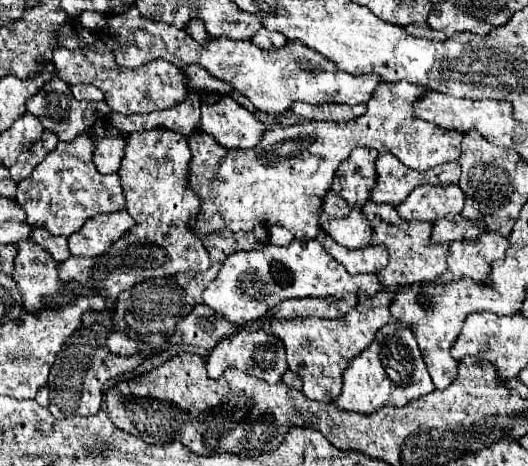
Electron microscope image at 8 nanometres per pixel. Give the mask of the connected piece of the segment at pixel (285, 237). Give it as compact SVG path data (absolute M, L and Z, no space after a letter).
M275 225L275 227L269 229L269 241L271 241L273 245L289 245L289 243L293 241L293 235L291 235L287 229Z

